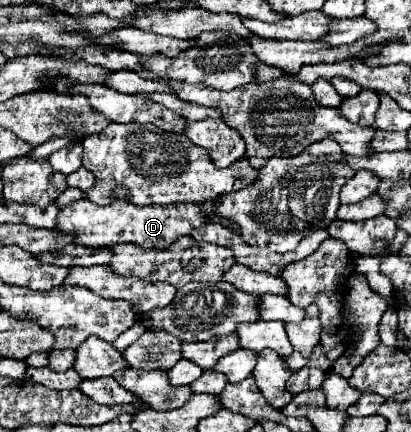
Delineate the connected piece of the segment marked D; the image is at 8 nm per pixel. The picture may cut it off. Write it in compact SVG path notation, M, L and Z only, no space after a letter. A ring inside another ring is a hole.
M86 197L58 209L56 231L74 235L76 245L84 247L110 247L116 243L134 243L142 249L166 249L182 235L190 235L190 229L202 225L202 211L196 203L174 203L174 205L150 205L138 209L136 205L126 205L116 201L114 205L94 205Z

